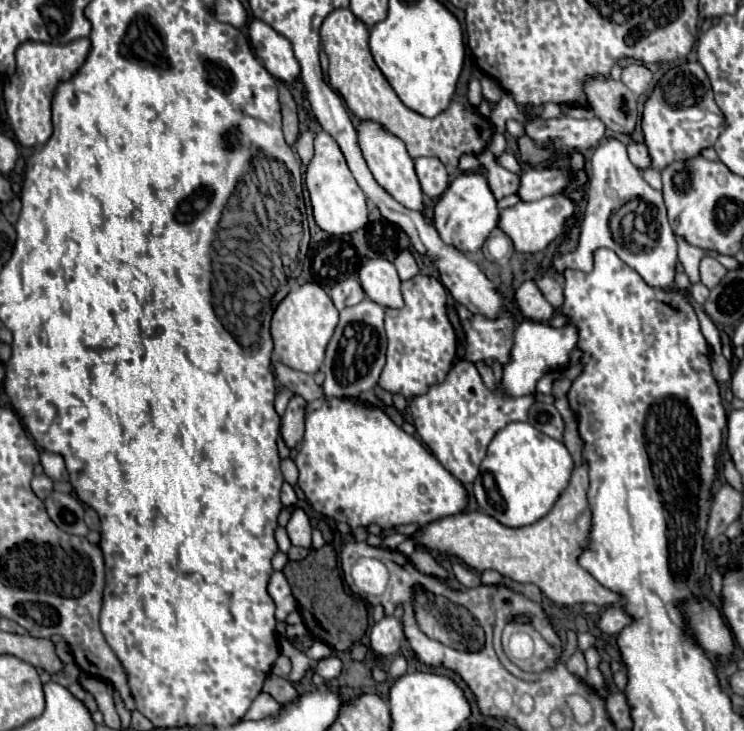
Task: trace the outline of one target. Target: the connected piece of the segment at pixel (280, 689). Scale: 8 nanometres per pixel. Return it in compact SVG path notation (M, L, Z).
M269 675L269 677L265 679L263 691L267 691L269 695L273 695L273 699L275 699L277 703L281 703L281 705L285 705L285 703L289 703L289 701L293 701L293 699L297 697L295 687L293 687L287 679L277 677L277 675Z

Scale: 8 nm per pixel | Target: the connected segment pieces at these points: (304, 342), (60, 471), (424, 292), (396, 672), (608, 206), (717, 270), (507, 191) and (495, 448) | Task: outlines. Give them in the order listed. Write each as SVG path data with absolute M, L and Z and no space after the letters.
M305 283L299 289L291 291L273 313L271 319L271 337L275 341L275 351L281 351L281 363L291 369L315 375L325 359L325 349L339 321L339 311L335 309L331 297L323 287Z
M43 451L41 453L41 465L45 469L45 475L51 477L53 481L67 481L69 479L67 469L65 469L65 459L61 455Z
M417 275L401 283L405 307L385 311L387 333L387 363L381 373L379 387L389 393L401 393L407 401L425 393L431 385L441 383L457 355L455 331L445 313L447 291L441 281L427 275Z
M395 655L389 667L389 675L391 677L401 677L407 671L407 659L403 655Z
M605 139L593 153L587 209L577 247L567 253L557 253L553 257L553 269L559 275L563 275L565 269L589 273L593 269L593 255L601 247L613 249L617 257L635 269L649 287L657 287L661 291L675 289L677 243L667 221L663 195L647 185L639 169L629 161L627 147L617 139Z
M703 257L699 271L701 271L701 283L707 289L713 289L721 281L721 277L727 273L727 269L713 257Z
M483 149L477 159L483 163L485 167L485 175L489 177L489 187L493 189L493 195L497 199L503 199L507 195L513 195L519 189L519 175L507 171L505 167L501 167L489 149Z
M509 423L489 443L473 483L473 495L483 513L505 527L525 527L543 519L559 495L567 489L573 471L573 457L561 441L545 437L529 423Z

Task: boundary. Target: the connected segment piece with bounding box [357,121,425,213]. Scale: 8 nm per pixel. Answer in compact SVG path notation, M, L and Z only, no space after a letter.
M359 121L357 123L357 139L359 139L361 153L363 153L365 161L367 161L367 167L371 169L373 177L377 179L377 183L389 195L393 195L393 199L399 201L403 207L423 213L425 211L425 201L423 201L425 195L423 195L423 189L419 185L419 179L417 179L415 167L413 167L413 159L409 157L403 141L399 137L387 133L385 129L381 129L373 121Z

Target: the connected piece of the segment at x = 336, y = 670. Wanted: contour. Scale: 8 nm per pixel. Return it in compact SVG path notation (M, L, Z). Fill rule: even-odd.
M333 655L333 657L327 657L327 659L321 659L319 665L317 665L317 673L323 677L323 679L337 679L339 673L341 673L341 661Z

